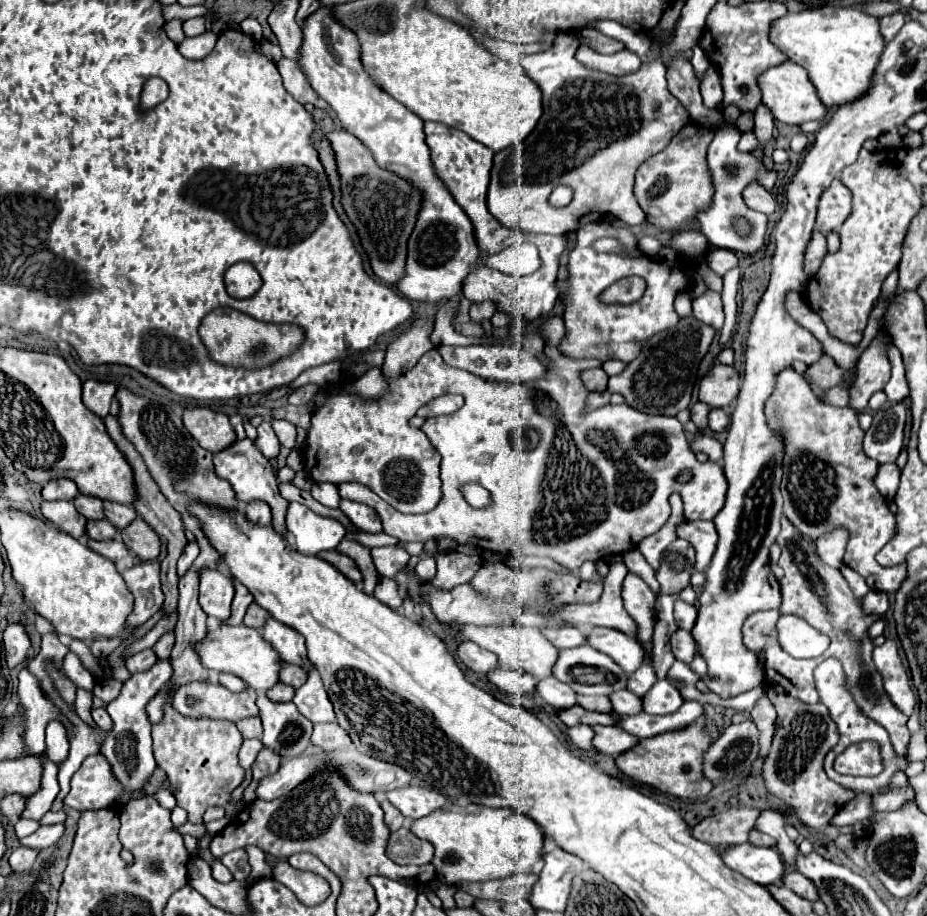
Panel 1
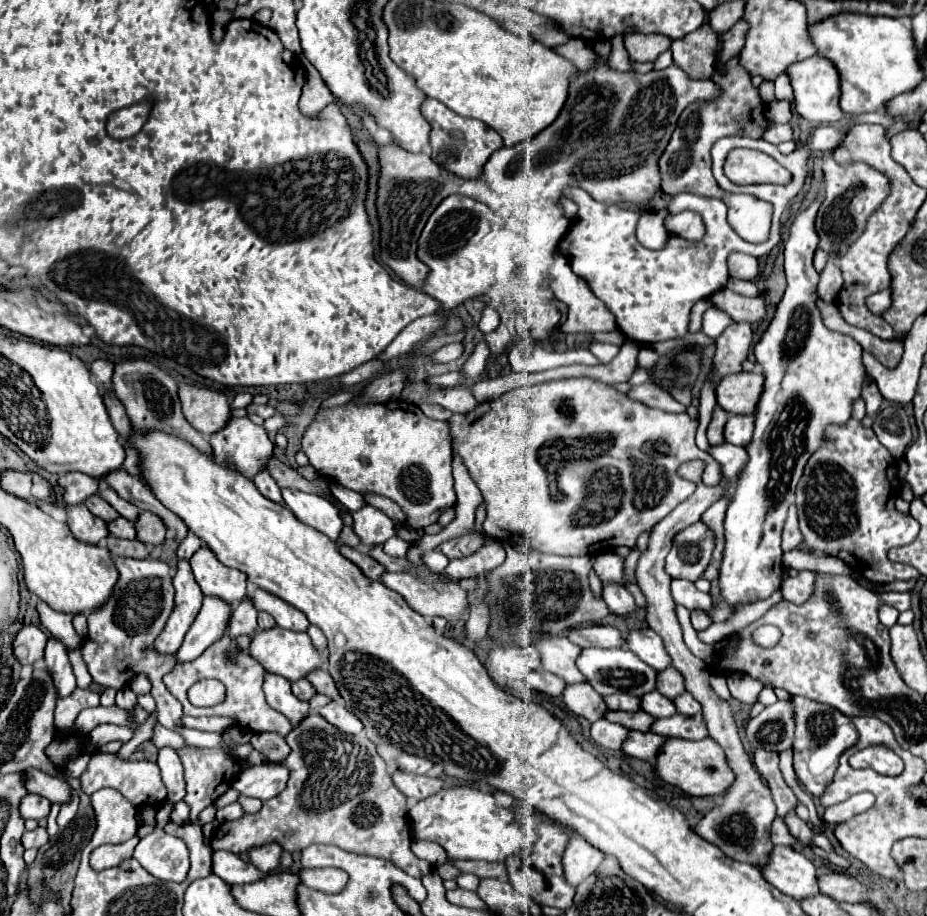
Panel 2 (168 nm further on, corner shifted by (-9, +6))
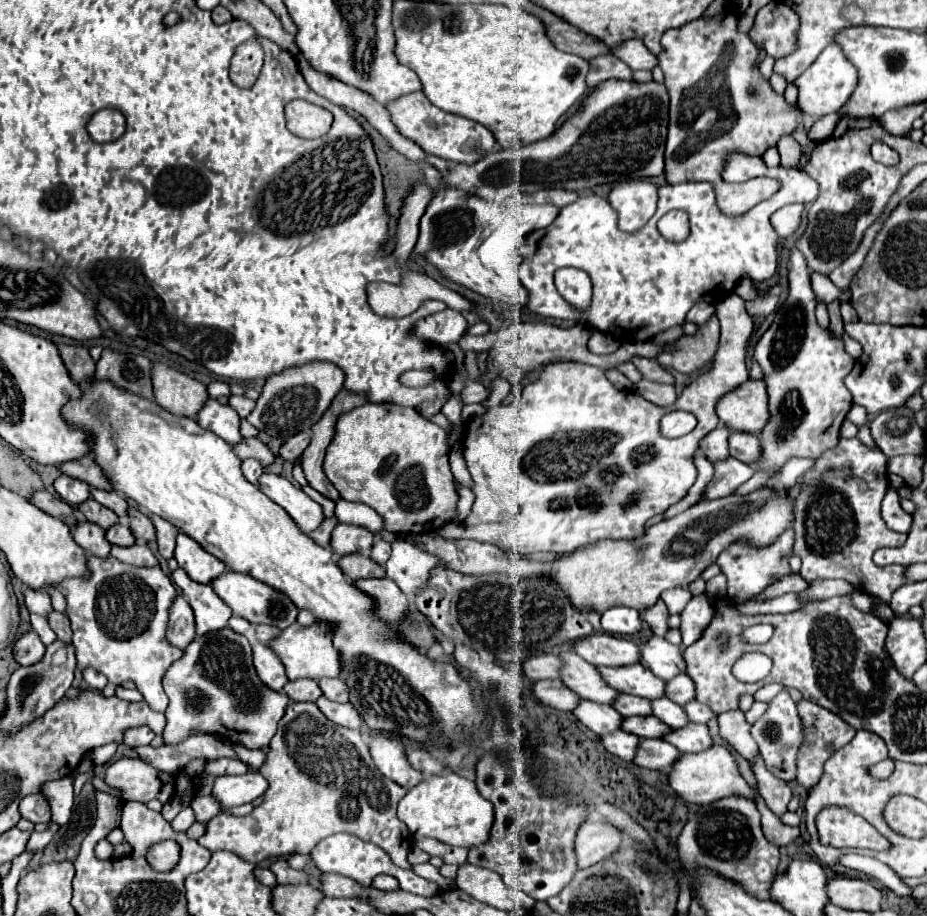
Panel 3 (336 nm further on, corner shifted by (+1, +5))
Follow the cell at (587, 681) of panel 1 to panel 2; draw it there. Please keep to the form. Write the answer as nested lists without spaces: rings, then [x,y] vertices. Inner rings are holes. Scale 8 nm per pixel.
[[[584,649],[578,657],[578,669],[582,669],[582,673],[586,673],[588,683],[600,695],[634,693],[636,697],[642,697],[656,689],[656,671],[650,669],[650,665],[640,661],[628,649]]]

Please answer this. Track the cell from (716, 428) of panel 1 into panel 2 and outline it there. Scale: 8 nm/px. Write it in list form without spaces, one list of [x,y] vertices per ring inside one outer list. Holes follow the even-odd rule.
[[[730,417],[724,429],[724,437],[728,443],[746,447],[752,439],[754,431],[754,417]]]

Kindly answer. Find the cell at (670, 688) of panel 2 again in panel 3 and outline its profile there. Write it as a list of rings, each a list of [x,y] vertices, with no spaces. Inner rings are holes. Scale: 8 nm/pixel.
[[[678,674],[676,678],[670,678],[666,682],[666,696],[684,706],[688,700],[692,700],[696,696],[696,690],[694,690],[694,682],[692,678],[688,678],[688,674]]]

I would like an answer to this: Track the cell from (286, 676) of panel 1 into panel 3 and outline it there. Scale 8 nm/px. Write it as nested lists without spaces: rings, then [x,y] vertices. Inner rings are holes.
[[[322,678],[318,680],[322,696],[334,702],[348,702],[348,688],[340,678]]]

